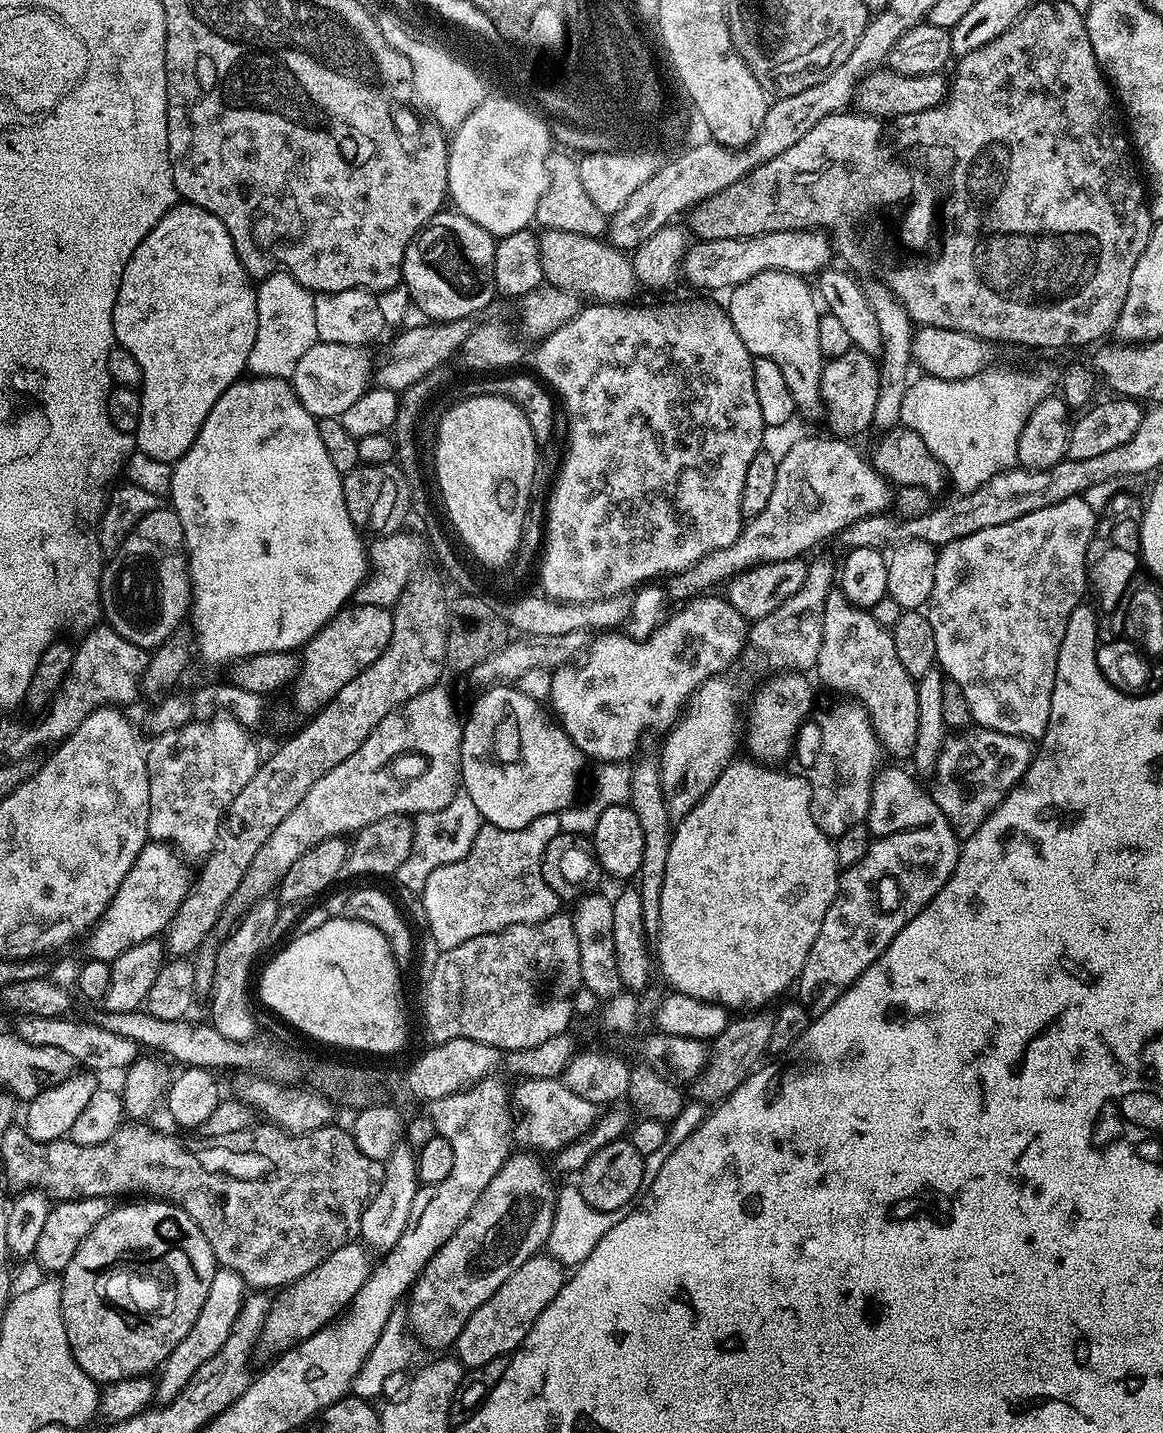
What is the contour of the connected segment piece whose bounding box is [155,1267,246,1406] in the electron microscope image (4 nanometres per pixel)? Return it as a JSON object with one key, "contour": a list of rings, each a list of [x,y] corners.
{"contour":[[[217,1267],[214,1282],[210,1282],[210,1290],[206,1293],[206,1306],[202,1306],[194,1326],[190,1326],[190,1334],[186,1334],[186,1338],[182,1338],[182,1342],[174,1346],[174,1350],[164,1359],[159,1369],[158,1379],[155,1381],[155,1399],[161,1400],[161,1405],[169,1404],[188,1385],[190,1378],[194,1378],[196,1371],[206,1362],[210,1362],[210,1358],[214,1358],[218,1350],[222,1350],[226,1338],[230,1338],[232,1327],[245,1299],[246,1285],[243,1278],[231,1272],[229,1268]]]}

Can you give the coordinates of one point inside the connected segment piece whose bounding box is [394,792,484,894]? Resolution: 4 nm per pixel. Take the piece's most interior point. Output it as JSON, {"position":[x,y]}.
{"position":[441,837]}

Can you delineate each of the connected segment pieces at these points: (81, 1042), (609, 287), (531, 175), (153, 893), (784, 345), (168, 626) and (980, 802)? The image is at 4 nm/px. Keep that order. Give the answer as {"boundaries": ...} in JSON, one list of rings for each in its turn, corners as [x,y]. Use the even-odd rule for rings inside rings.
{"boundaries":[[[[29,1016],[19,1021],[18,1034],[26,1042],[36,1046],[54,1046],[58,1050],[63,1050],[74,1058],[77,1065],[91,1070],[97,1074],[112,1072],[115,1068],[127,1070],[135,1060],[141,1055],[140,1044],[131,1041],[130,1038],[122,1038],[117,1034],[104,1030],[96,1022],[83,1024],[80,1020],[68,1020],[69,1018],[38,1018]]],[[[543,229],[538,236],[542,274],[551,287],[574,292],[600,302],[628,302],[634,277],[632,261],[621,249],[594,236],[570,234],[566,230]]],[[[493,101],[483,105],[466,122],[455,129],[450,136],[448,150],[448,196],[455,211],[478,222],[482,230],[494,237],[525,231],[535,221],[538,203],[536,196],[544,189],[543,157],[547,136],[539,121],[532,119],[523,109],[504,101]]],[[[163,842],[145,844],[134,866],[130,866],[130,874],[122,878],[118,894],[114,894],[110,906],[87,937],[87,955],[91,959],[111,962],[118,958],[118,954],[126,954],[130,946],[138,946],[138,942],[155,940],[167,929],[178,906],[182,906],[194,883],[193,869],[191,872],[175,855],[179,856]]],[[[770,270],[754,274],[754,278],[731,289],[726,303],[730,322],[734,322],[734,330],[738,330],[738,338],[742,338],[748,353],[754,358],[770,358],[770,362],[782,370],[786,386],[790,386],[790,394],[794,394],[794,402],[801,413],[812,412],[815,408],[817,411],[821,407],[820,379],[826,363],[818,346],[822,308],[814,295],[813,285],[811,288],[808,283],[805,277],[793,272]]],[[[161,506],[158,510],[154,510],[154,514],[146,514],[146,518],[142,518],[142,522],[138,522],[136,529],[134,529],[126,538],[126,542],[122,542],[122,546],[119,550],[116,551],[107,563],[105,563],[104,575],[100,578],[100,606],[102,609],[102,616],[106,621],[107,627],[112,628],[118,634],[122,634],[122,638],[126,638],[130,642],[134,642],[134,646],[154,650],[160,644],[163,644],[166,638],[170,638],[170,634],[176,628],[181,627],[181,625],[185,623],[186,617],[190,612],[191,603],[192,577],[188,574],[188,558],[184,546],[184,531],[180,525],[178,514],[172,511],[171,507]]],[[[971,727],[945,739],[930,783],[932,801],[942,814],[946,814],[950,826],[960,838],[972,836],[974,830],[982,826],[984,819],[996,810],[1012,787],[1024,777],[1034,755],[1033,745],[1021,736],[1007,736],[989,728]]]]}

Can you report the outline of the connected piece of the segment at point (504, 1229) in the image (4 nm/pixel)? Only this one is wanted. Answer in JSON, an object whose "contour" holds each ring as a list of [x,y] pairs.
{"contour":[[[528,1150],[509,1155],[502,1170],[490,1178],[490,1186],[486,1186],[478,1202],[474,1202],[474,1210],[466,1214],[466,1222],[454,1230],[454,1234],[437,1250],[434,1258],[430,1258],[412,1285],[406,1297],[406,1324],[411,1335],[413,1332],[426,1347],[451,1349],[458,1334],[462,1334],[462,1326],[466,1326],[470,1314],[474,1314],[474,1310],[478,1310],[478,1306],[482,1306],[482,1302],[486,1302],[486,1298],[490,1298],[494,1290],[498,1290],[498,1286],[502,1286],[502,1282],[506,1282],[506,1278],[510,1278],[518,1266],[522,1266],[522,1262],[537,1255],[547,1245],[556,1213],[558,1184],[552,1181],[547,1166],[539,1159],[543,1160]]]}

